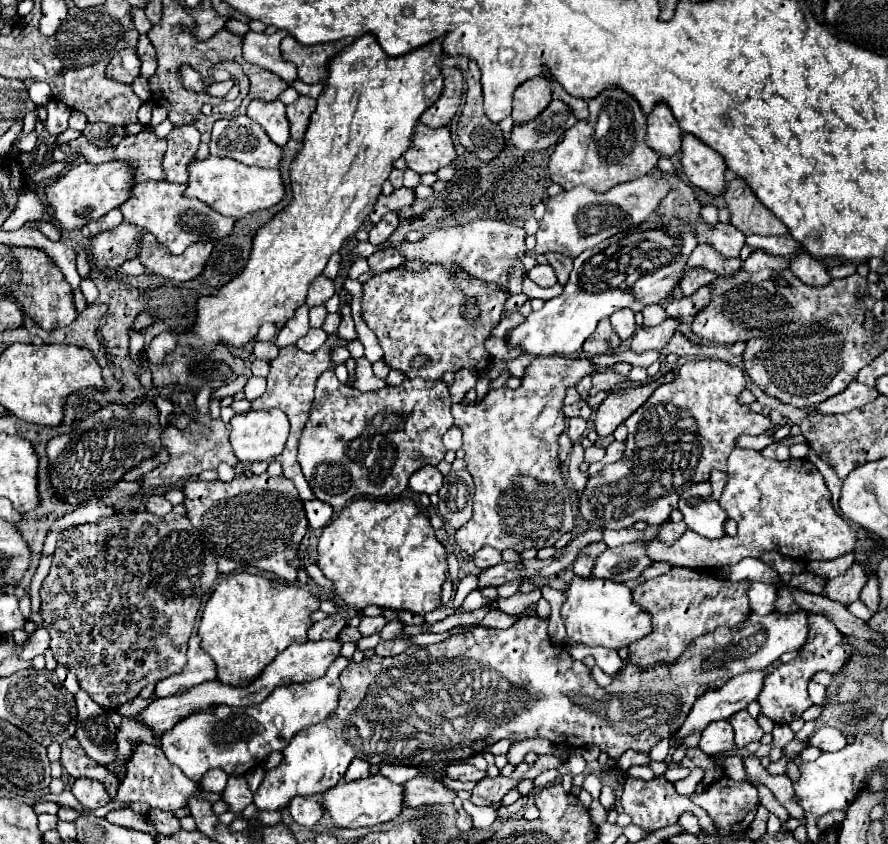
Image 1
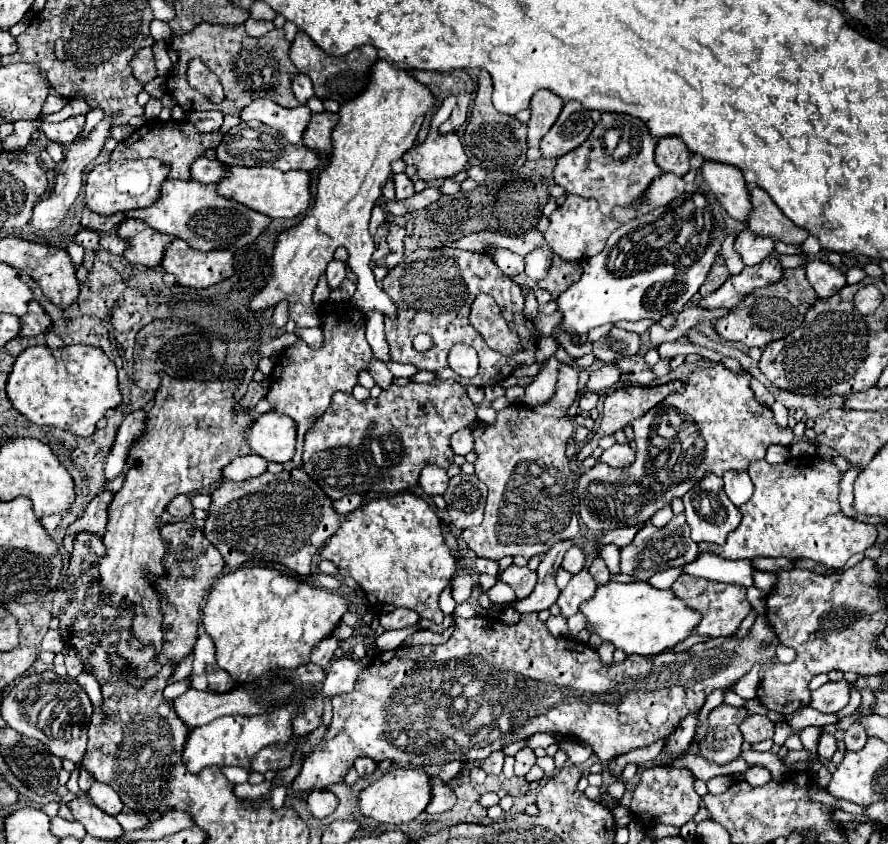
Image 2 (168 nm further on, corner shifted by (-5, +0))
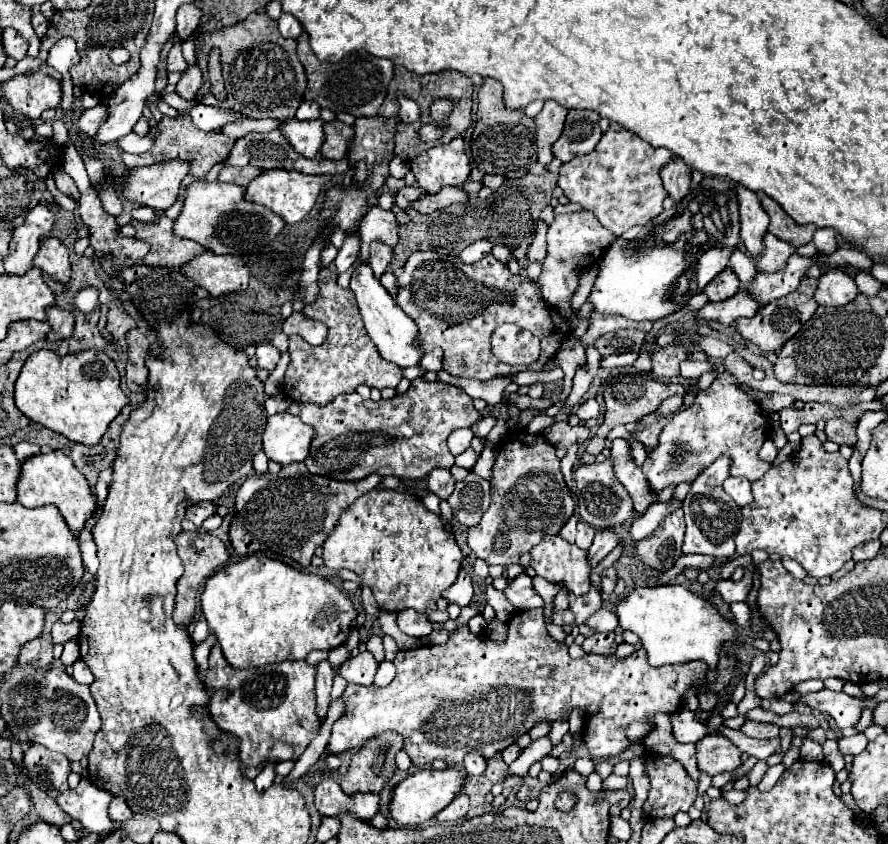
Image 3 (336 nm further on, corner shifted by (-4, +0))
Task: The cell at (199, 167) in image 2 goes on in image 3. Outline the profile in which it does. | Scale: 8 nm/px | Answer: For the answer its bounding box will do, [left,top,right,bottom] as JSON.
[220,166,264,186]

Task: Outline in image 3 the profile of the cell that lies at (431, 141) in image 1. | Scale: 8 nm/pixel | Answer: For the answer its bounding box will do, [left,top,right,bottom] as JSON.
[410,138,470,194]

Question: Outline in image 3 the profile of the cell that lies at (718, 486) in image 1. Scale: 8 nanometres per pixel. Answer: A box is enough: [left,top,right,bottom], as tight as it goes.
[724,478,752,508]

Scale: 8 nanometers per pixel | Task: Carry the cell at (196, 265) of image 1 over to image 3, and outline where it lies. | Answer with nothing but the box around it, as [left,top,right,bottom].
[182,252,250,296]

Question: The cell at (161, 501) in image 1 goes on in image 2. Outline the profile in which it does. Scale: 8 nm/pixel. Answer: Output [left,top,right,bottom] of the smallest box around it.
[165,496,193,518]

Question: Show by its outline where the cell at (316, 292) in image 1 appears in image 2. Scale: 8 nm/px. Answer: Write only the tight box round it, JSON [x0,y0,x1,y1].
[325,260,345,290]

